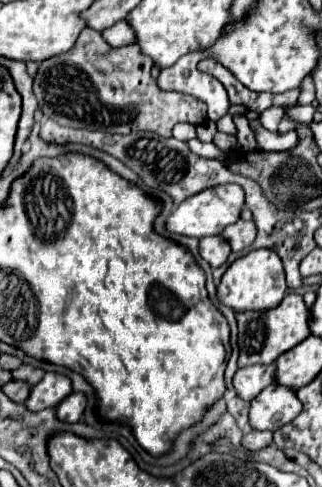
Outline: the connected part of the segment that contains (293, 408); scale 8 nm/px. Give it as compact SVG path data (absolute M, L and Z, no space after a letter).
M269 385L253 401L249 411L249 425L253 429L277 431L285 423L293 421L301 411L301 401L295 391L285 389L283 385Z

